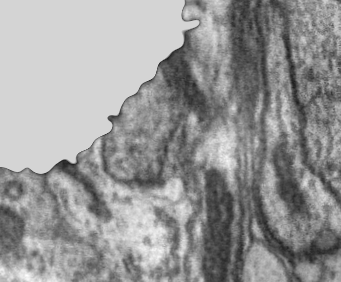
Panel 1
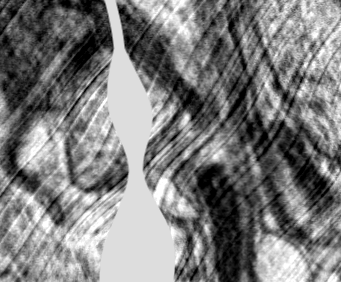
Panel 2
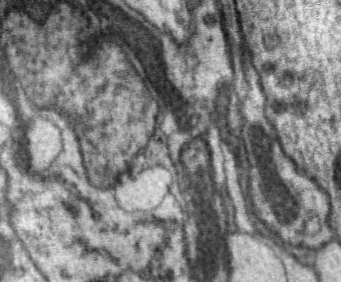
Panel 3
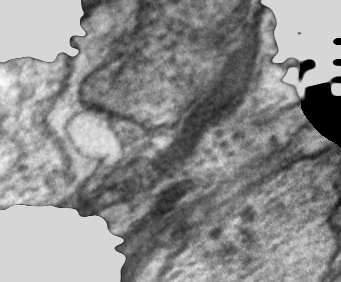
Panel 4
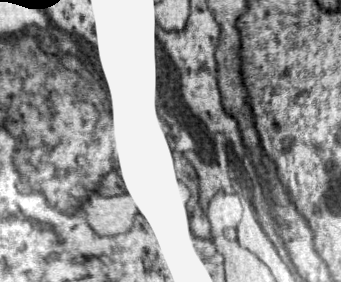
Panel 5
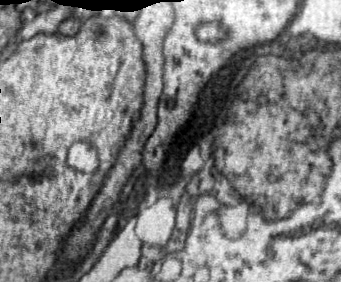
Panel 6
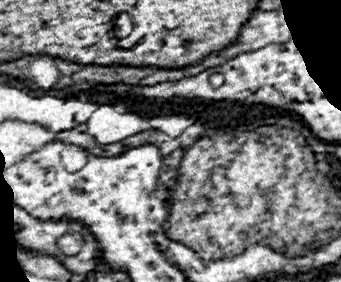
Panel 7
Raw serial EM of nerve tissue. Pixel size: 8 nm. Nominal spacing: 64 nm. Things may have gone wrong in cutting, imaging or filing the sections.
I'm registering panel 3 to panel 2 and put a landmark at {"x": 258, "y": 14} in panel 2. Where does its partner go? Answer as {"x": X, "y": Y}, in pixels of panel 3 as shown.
{"x": 254, "y": 14}

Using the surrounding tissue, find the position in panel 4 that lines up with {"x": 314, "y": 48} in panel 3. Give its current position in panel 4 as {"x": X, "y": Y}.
{"x": 283, "y": 250}

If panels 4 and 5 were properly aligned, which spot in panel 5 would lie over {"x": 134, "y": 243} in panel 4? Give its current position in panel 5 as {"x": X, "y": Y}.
{"x": 260, "y": 205}

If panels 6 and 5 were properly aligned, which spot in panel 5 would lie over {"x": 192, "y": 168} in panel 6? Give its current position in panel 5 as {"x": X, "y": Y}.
{"x": 190, "y": 150}

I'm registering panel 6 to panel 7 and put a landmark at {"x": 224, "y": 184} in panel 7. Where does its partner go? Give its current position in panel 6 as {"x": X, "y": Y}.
{"x": 265, "y": 149}

